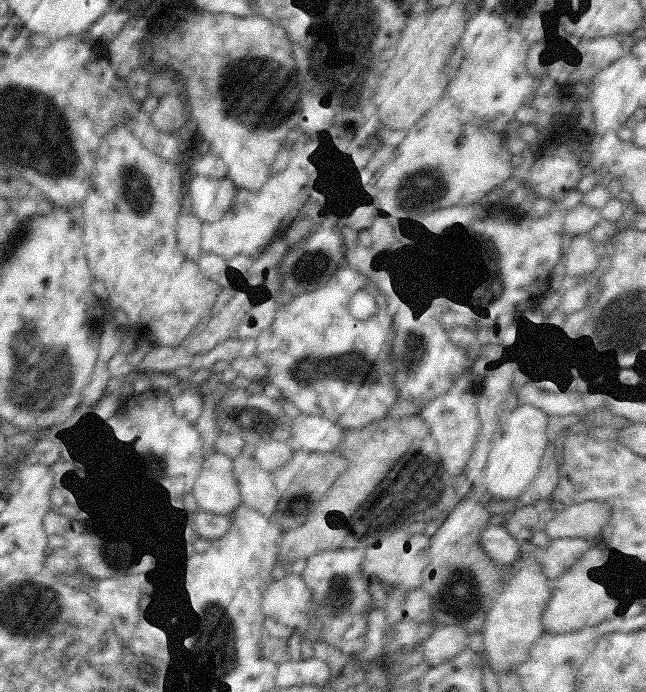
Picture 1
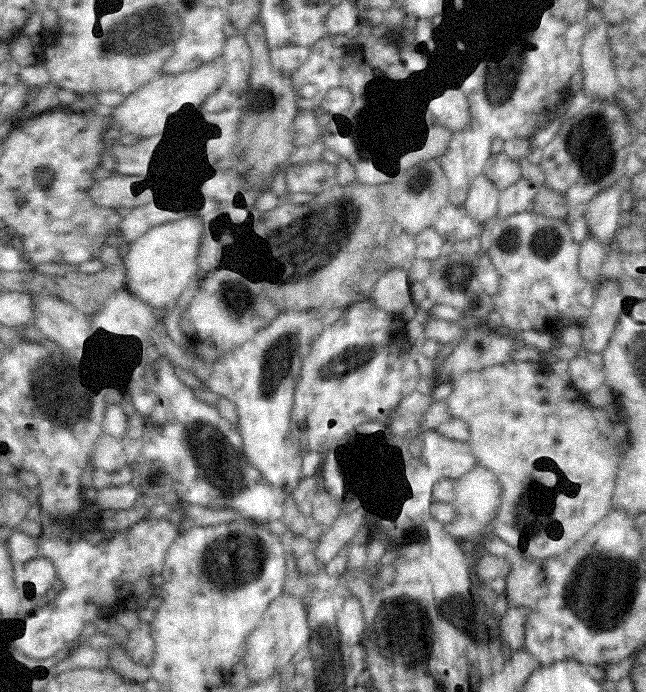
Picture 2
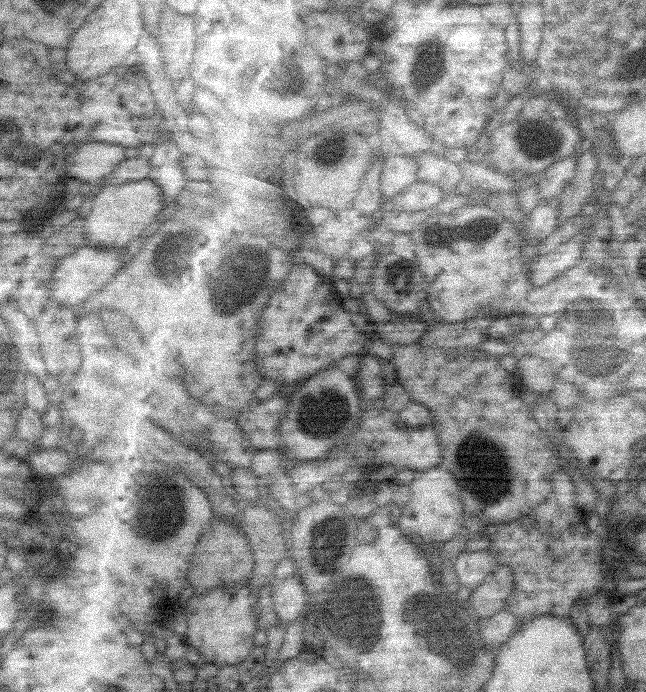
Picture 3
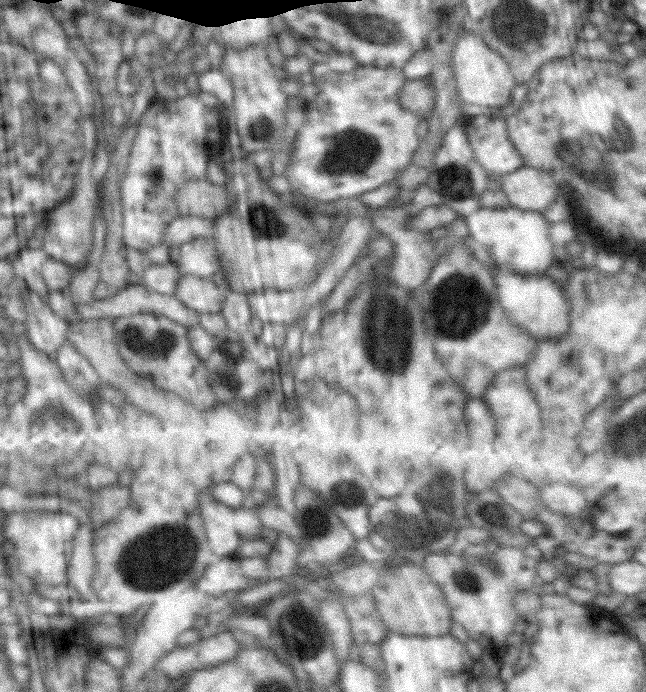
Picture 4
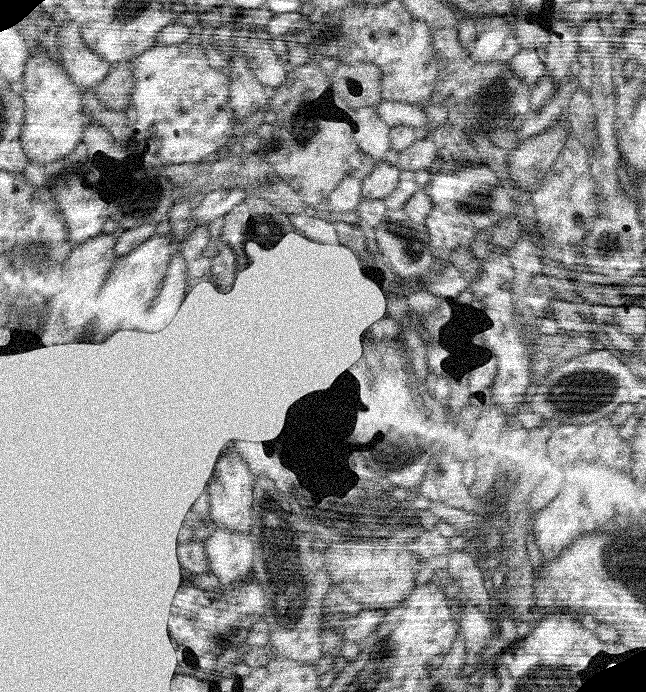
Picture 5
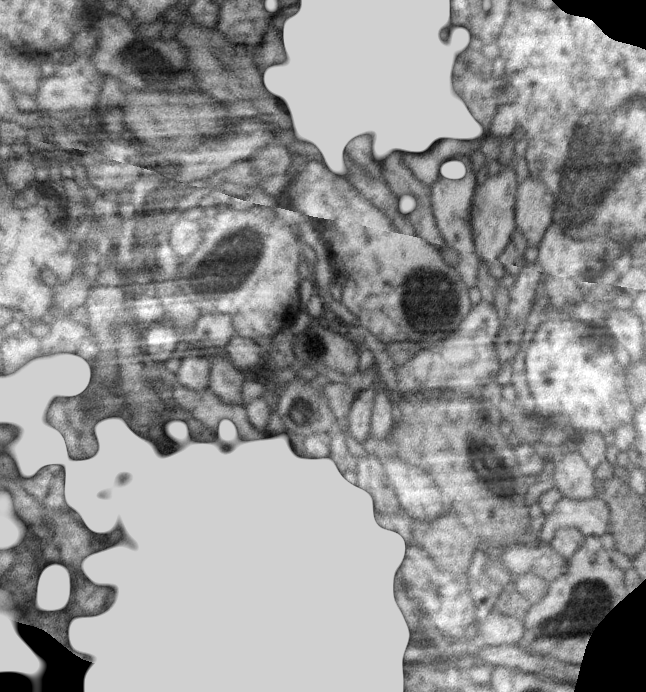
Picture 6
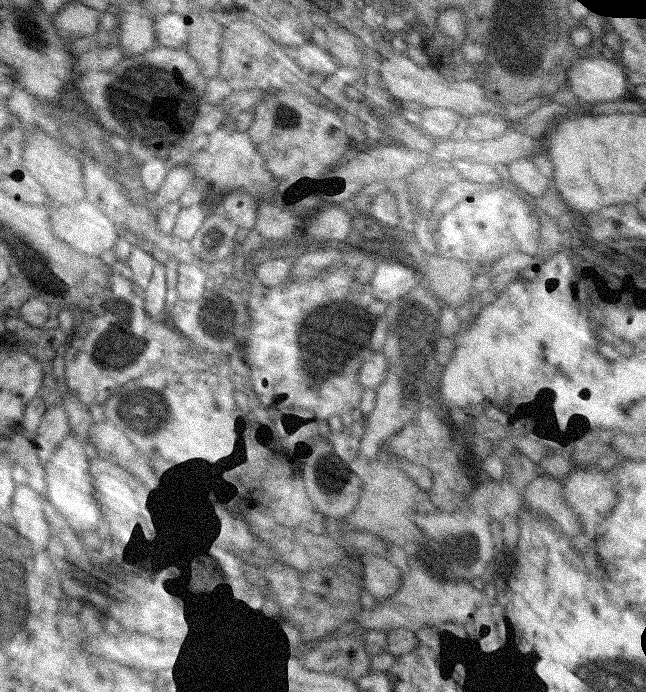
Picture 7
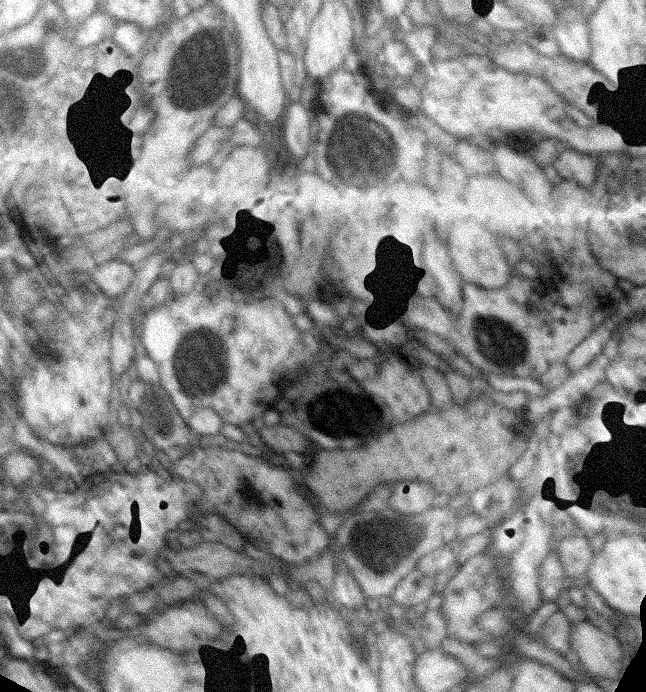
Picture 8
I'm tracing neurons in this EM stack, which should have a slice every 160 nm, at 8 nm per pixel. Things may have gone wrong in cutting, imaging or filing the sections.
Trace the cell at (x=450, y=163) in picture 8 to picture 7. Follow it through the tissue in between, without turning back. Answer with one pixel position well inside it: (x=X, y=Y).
(x=112, y=445)

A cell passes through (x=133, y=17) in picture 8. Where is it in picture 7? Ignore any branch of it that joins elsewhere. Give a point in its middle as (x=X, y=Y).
(x=137, y=39)

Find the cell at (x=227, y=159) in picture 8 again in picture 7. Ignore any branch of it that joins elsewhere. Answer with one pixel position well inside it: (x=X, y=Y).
(x=186, y=224)

